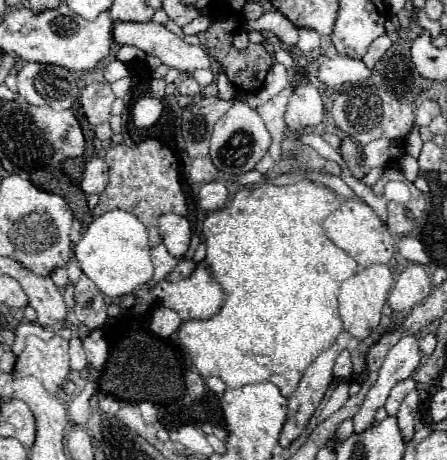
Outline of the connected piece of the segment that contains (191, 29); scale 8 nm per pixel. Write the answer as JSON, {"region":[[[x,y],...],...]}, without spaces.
{"region":[[[198,16],[198,18],[192,20],[188,26],[184,26],[182,32],[184,32],[184,34],[198,34],[198,32],[204,32],[210,22],[212,22],[210,16]]]}

